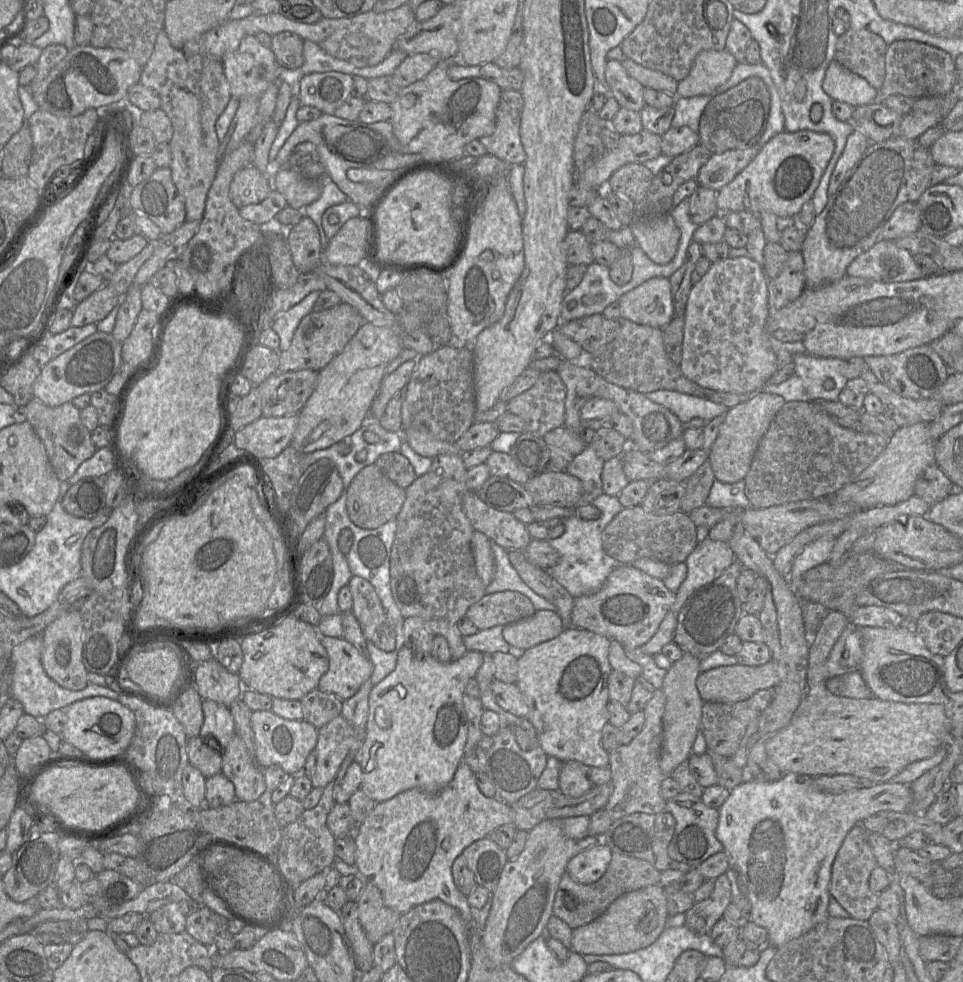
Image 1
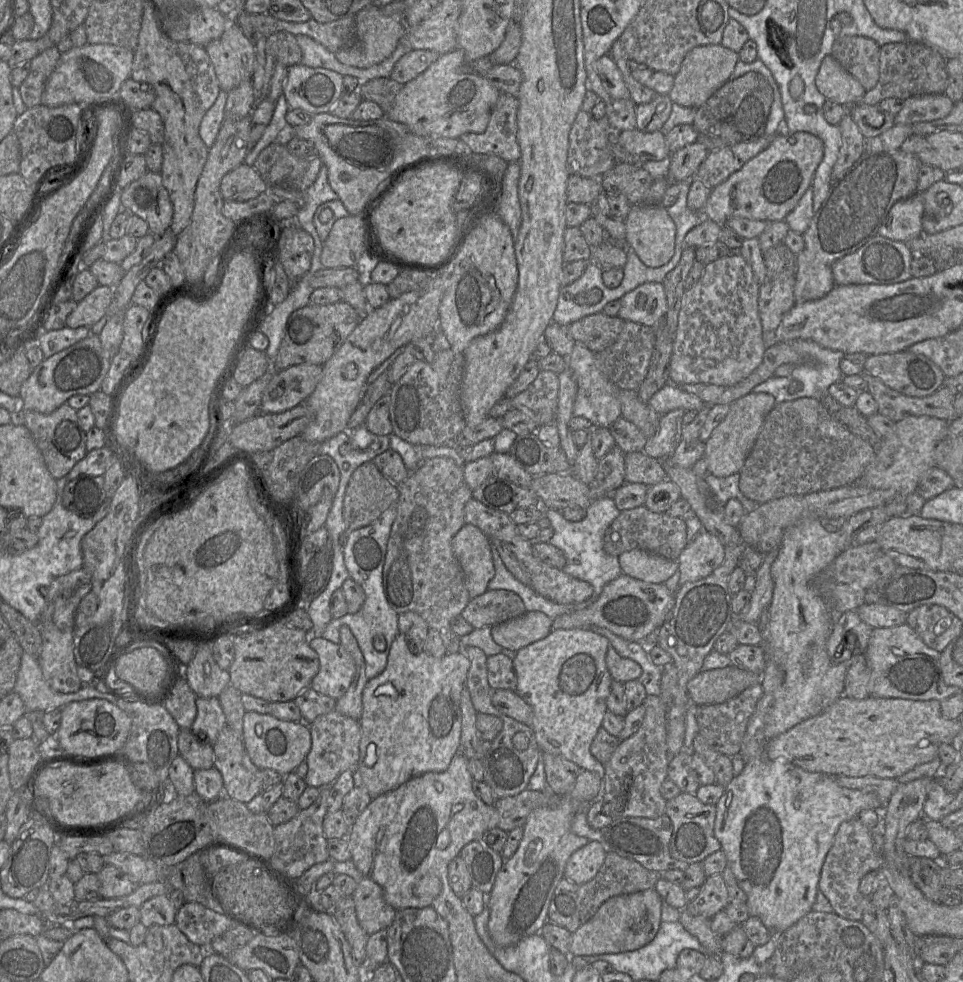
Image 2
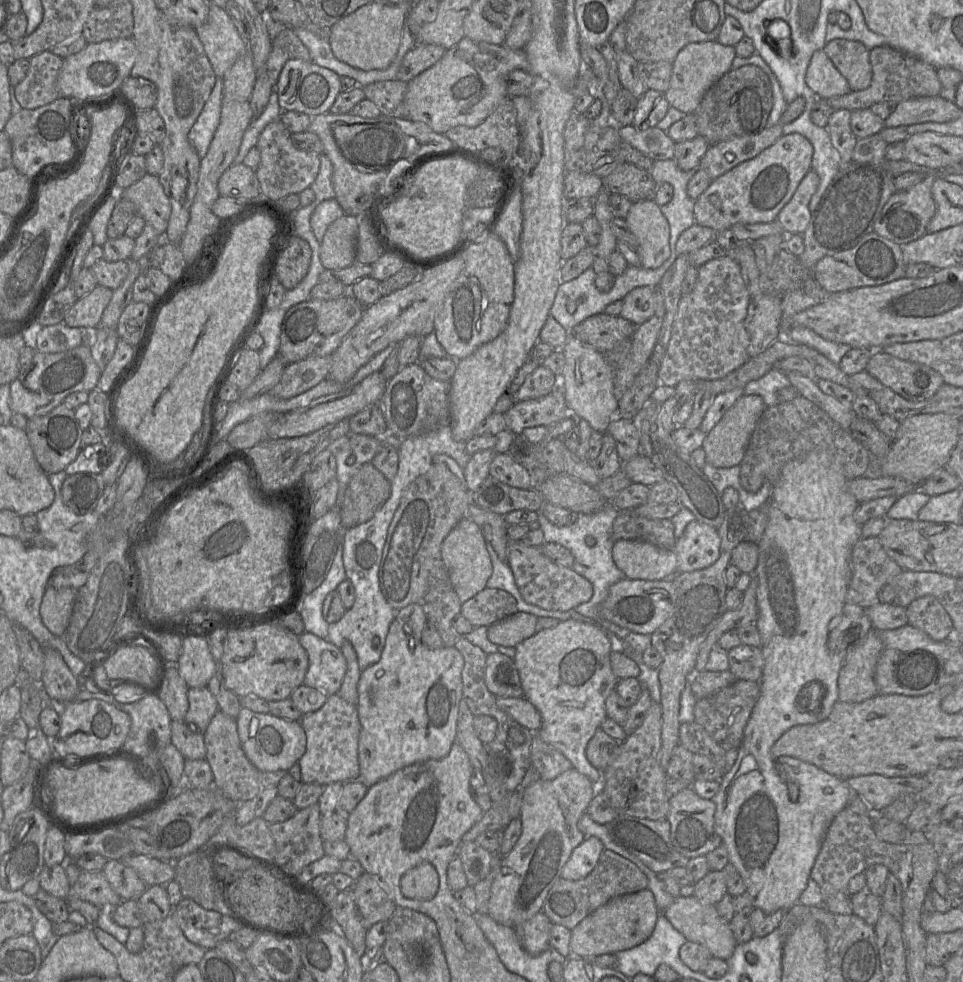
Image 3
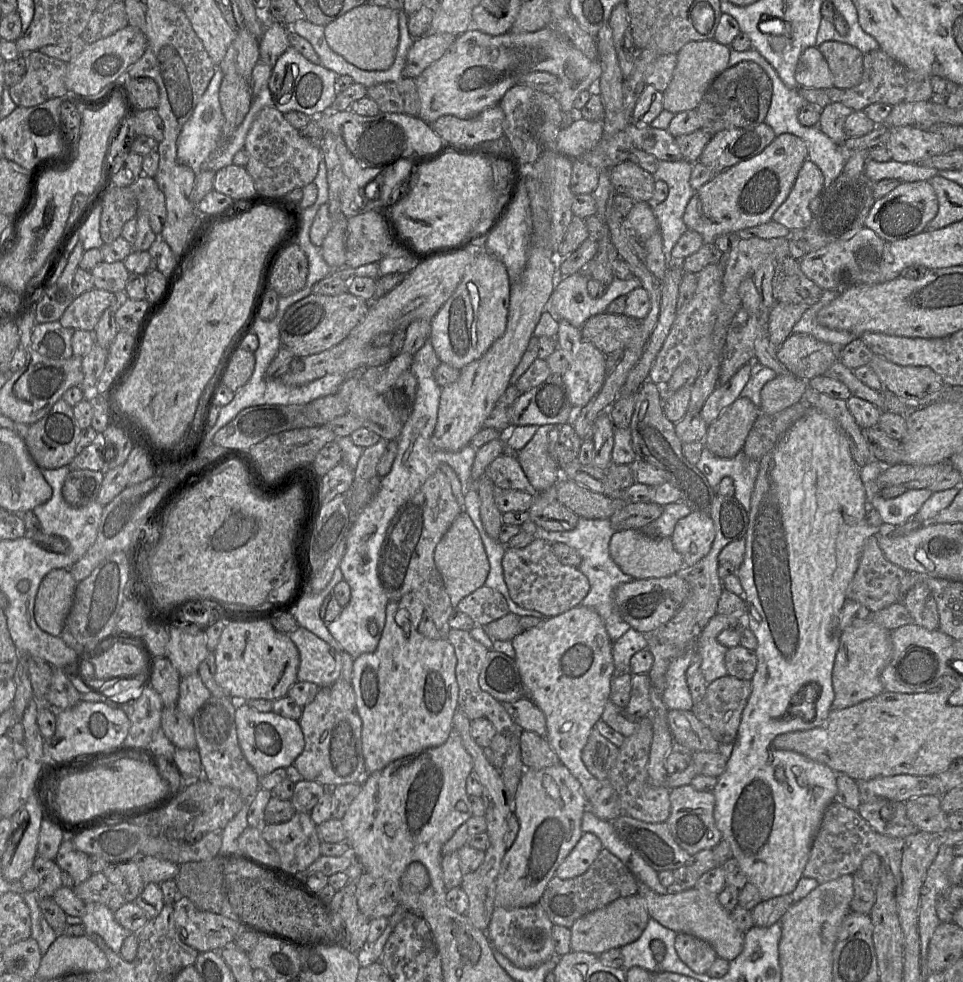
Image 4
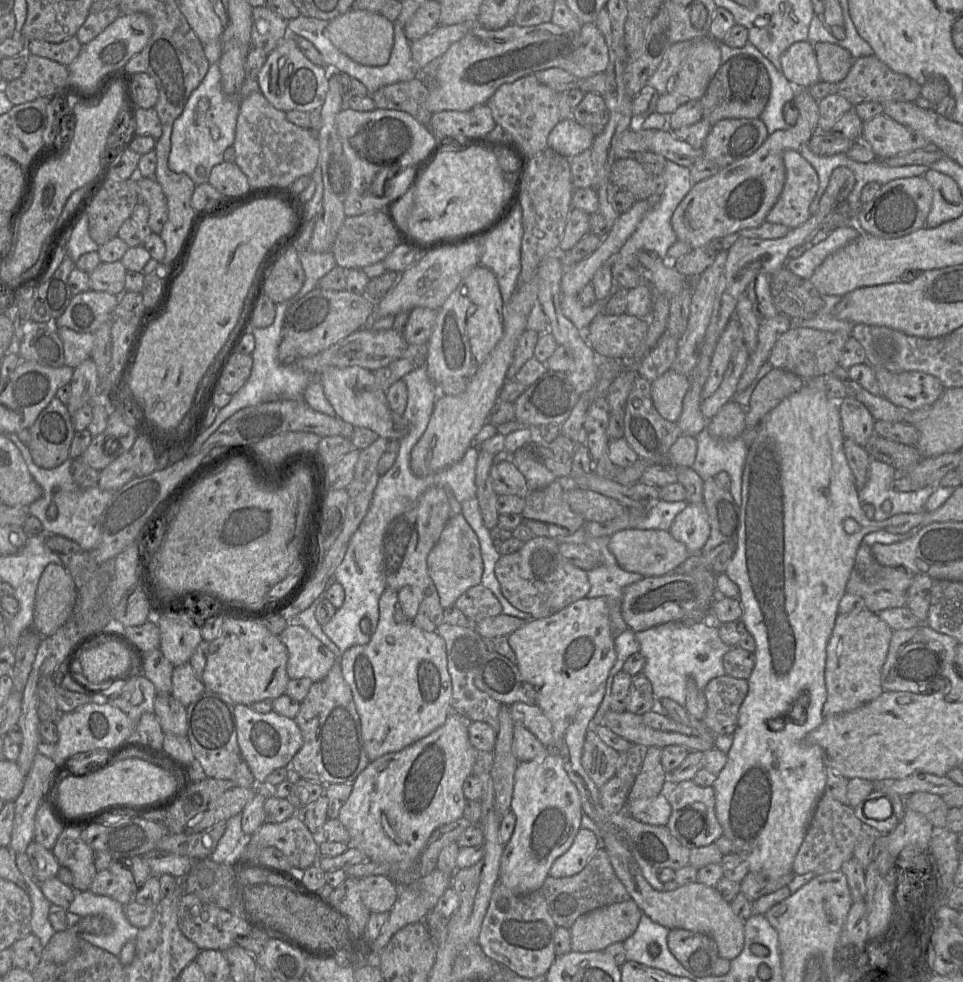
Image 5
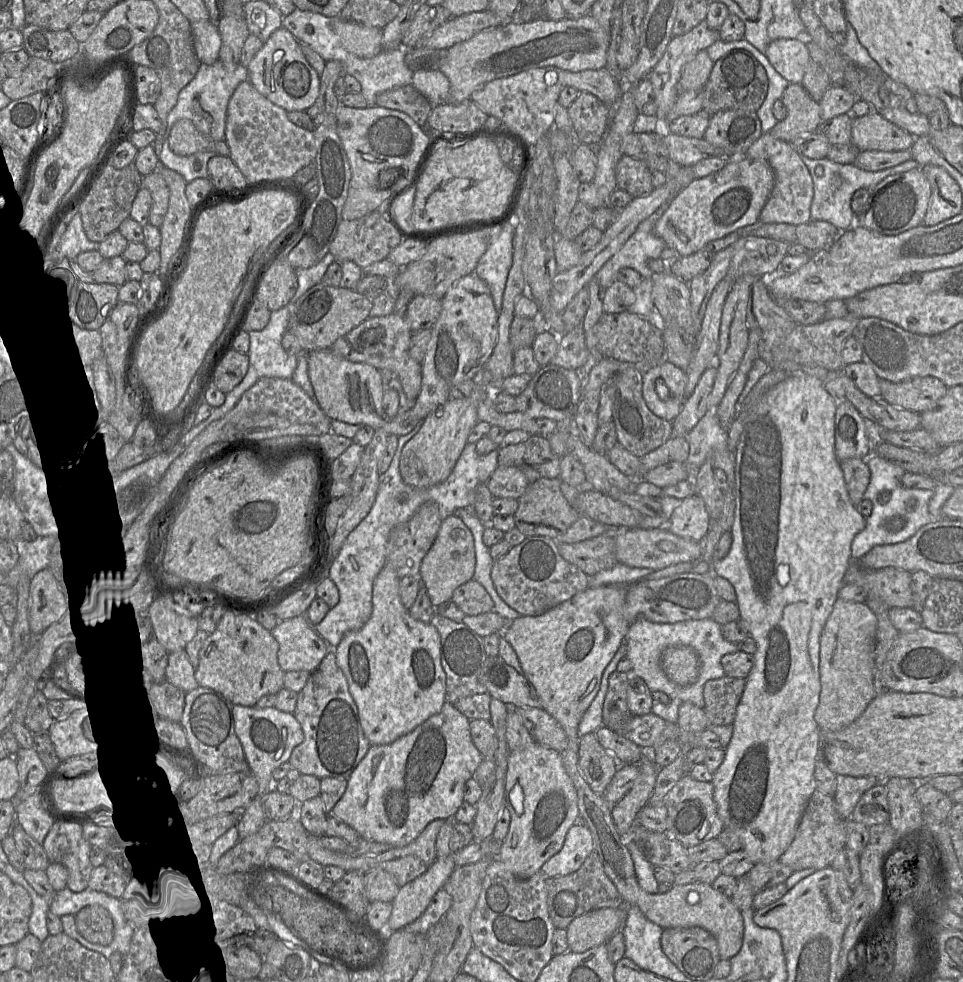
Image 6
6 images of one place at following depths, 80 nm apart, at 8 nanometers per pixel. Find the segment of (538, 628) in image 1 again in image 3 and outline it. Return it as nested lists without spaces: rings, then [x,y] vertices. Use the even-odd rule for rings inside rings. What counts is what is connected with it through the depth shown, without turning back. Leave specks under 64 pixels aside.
[[[518,611],[490,625],[487,628],[488,639],[498,646],[516,647],[538,631],[537,620],[533,614]]]

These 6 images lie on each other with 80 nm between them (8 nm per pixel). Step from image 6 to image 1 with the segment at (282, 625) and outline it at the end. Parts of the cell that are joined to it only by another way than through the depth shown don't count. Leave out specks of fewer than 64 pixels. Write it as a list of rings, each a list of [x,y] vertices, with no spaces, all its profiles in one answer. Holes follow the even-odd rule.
[[[321,637],[329,657],[329,669],[317,689],[347,700],[357,693],[373,672],[373,664],[351,643],[342,638]]]

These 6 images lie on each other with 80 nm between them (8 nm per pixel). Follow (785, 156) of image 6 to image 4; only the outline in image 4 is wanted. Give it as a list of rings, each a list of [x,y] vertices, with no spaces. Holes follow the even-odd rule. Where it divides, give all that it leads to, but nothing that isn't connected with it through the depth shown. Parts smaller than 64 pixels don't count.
[[[806,159],[798,172],[789,195],[773,213],[771,220],[784,225],[790,231],[803,231],[814,216],[809,208],[809,204],[821,193],[823,182],[824,176],[821,170],[811,160]]]

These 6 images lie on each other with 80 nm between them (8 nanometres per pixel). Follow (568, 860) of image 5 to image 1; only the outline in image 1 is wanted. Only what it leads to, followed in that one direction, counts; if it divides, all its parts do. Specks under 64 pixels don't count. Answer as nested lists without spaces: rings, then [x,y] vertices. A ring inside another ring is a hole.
[[[601,842],[571,858],[565,872],[577,883],[592,884],[603,876],[611,858],[611,849]]]

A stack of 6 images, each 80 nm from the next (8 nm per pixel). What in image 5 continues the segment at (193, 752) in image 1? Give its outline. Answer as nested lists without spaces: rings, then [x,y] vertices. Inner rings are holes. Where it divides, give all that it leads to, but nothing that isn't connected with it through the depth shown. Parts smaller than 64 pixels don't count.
[[[172,694],[169,696],[157,695],[154,701],[153,713],[164,734],[186,736],[186,707],[175,699]]]

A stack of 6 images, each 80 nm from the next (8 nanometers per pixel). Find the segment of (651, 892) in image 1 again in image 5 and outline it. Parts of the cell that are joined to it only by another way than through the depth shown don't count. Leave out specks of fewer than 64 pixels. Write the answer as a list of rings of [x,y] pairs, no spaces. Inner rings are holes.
[[[629,899],[624,902],[599,907],[578,917],[569,929],[571,951],[581,953],[603,951],[613,943],[624,942],[637,929],[642,914],[636,902]]]

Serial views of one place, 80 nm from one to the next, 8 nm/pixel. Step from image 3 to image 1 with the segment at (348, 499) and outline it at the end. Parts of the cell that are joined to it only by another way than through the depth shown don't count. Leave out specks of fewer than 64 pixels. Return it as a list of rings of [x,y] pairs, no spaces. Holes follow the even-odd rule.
[[[374,463],[361,469],[352,480],[347,490],[347,512],[350,520],[359,528],[375,529],[397,518],[405,497],[405,489],[387,478]]]

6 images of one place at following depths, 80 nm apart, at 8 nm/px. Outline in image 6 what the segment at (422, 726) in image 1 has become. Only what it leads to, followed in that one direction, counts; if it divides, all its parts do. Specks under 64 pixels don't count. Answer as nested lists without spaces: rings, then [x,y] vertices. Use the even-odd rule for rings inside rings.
[[[385,564],[373,582],[369,620],[360,630],[347,633],[335,647],[337,666],[347,680],[371,746],[390,744],[410,733],[438,714],[446,702],[440,635],[431,623],[411,617],[402,604],[399,584],[393,567]]]

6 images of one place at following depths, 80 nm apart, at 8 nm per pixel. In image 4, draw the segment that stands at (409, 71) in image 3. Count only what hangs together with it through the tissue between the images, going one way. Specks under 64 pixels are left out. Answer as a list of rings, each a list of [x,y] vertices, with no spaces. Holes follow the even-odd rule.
[[[449,33],[425,34],[416,38],[407,53],[403,78],[418,77],[444,55],[455,39],[456,37]]]

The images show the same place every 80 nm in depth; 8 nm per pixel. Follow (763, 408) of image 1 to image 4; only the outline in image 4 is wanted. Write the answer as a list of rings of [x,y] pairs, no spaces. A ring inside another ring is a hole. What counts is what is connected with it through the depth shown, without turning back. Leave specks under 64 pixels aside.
[[[738,398],[708,425],[704,445],[717,457],[733,458],[743,450],[759,414],[750,399]]]

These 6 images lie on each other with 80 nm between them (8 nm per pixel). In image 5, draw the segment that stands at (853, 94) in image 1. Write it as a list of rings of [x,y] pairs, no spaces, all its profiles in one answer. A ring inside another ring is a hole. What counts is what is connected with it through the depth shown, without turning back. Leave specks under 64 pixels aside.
[[[808,40],[790,45],[780,62],[781,72],[797,88],[809,88],[821,81],[813,45]]]

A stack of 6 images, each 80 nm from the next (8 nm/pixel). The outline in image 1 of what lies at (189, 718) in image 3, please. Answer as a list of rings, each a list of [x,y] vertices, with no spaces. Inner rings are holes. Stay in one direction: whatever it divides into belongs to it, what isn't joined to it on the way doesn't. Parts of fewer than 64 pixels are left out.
[[[202,699],[203,724],[199,737],[207,740],[213,751],[225,748],[235,735],[234,721],[227,706]]]

